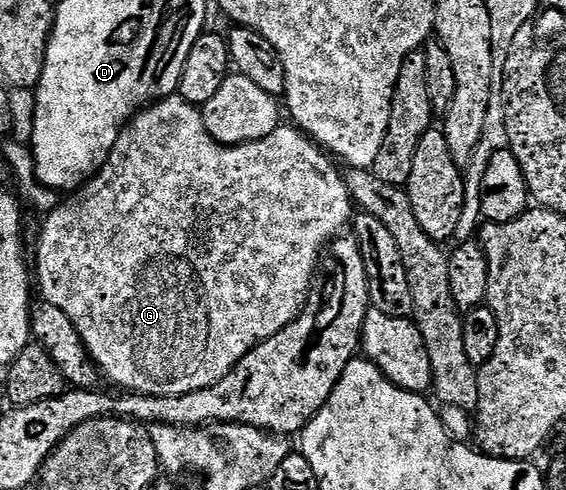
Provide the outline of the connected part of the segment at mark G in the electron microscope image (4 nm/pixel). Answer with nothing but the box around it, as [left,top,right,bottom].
[33,96,353,398]

